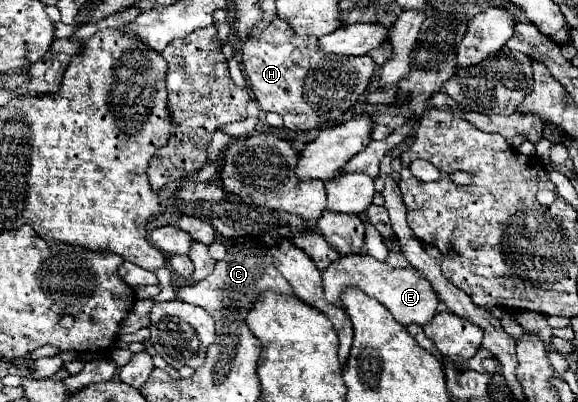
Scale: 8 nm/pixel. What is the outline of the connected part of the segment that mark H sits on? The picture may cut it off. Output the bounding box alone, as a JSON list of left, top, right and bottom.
[241,18,375,132]

